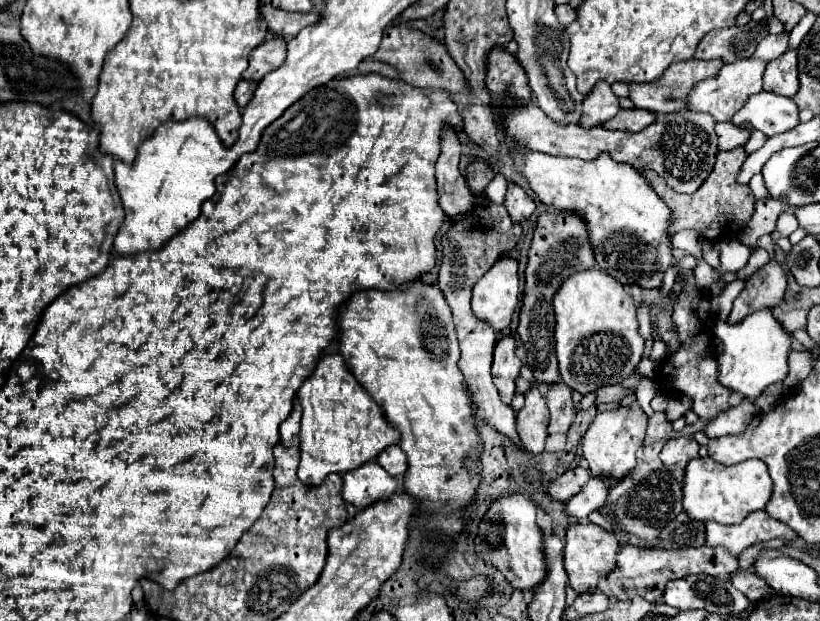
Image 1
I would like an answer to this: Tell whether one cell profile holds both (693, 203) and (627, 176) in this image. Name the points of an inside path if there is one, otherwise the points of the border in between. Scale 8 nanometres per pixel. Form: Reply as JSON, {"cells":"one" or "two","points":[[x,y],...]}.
{"cells":"two","points":[[640,171],[640,174],[645,177],[652,190],[656,192],[671,210],[671,220],[667,229],[667,235],[670,236]]}

